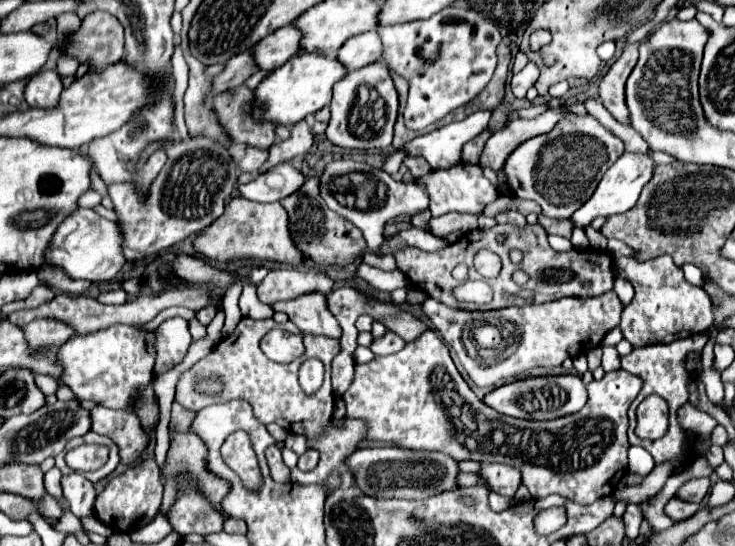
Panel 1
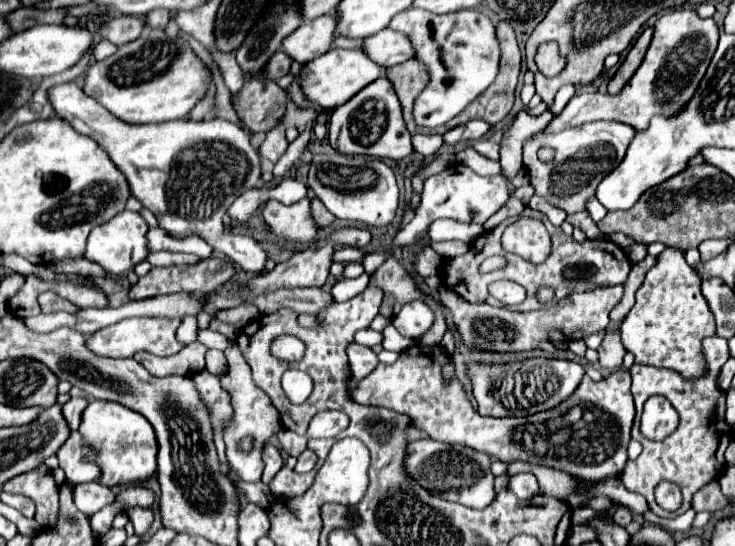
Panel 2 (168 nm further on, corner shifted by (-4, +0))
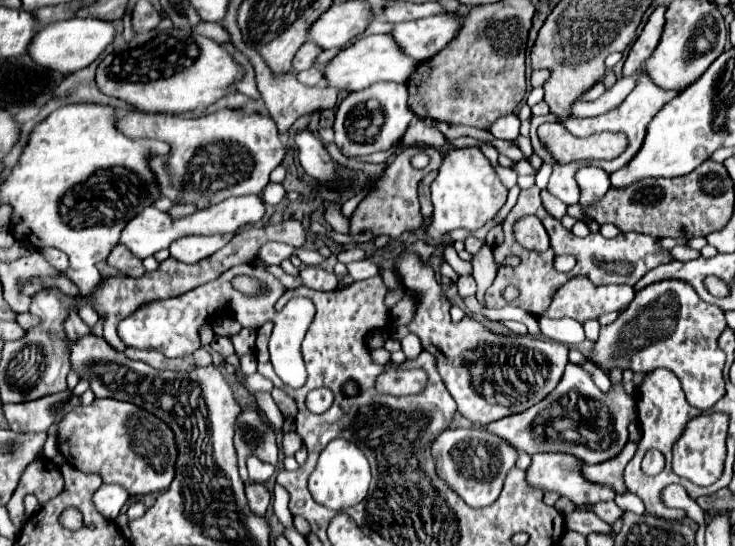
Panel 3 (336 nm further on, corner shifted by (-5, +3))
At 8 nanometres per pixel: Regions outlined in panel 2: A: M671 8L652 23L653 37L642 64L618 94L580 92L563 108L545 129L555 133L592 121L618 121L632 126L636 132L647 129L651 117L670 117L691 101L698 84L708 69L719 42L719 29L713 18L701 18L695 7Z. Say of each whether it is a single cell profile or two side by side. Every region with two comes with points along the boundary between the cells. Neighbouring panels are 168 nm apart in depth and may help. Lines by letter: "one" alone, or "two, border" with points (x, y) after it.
A: one

